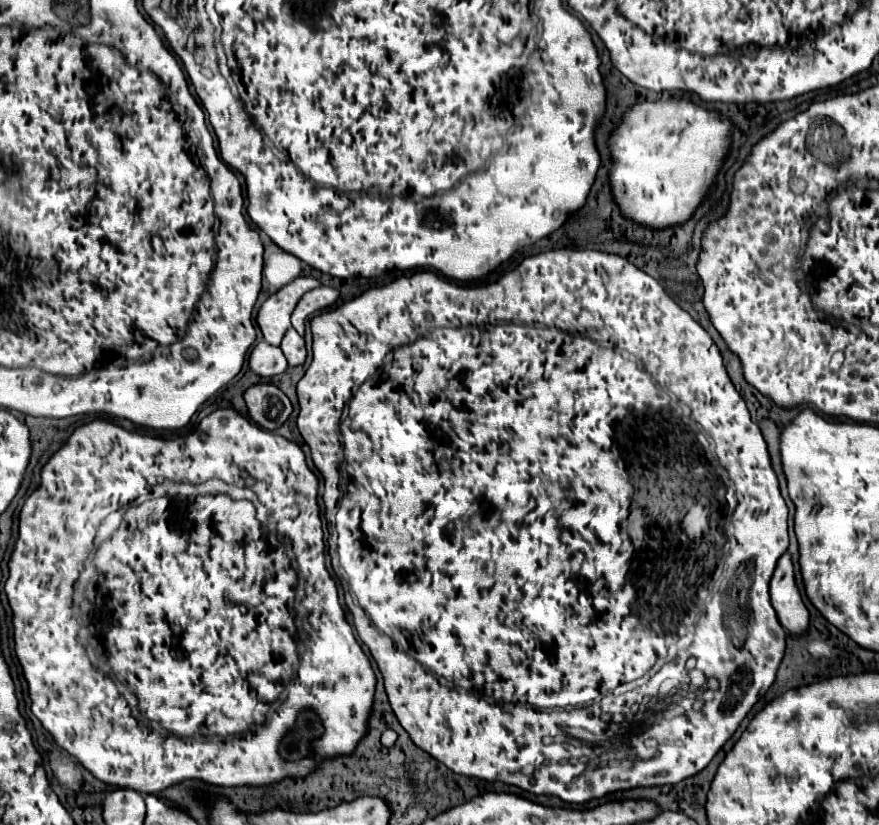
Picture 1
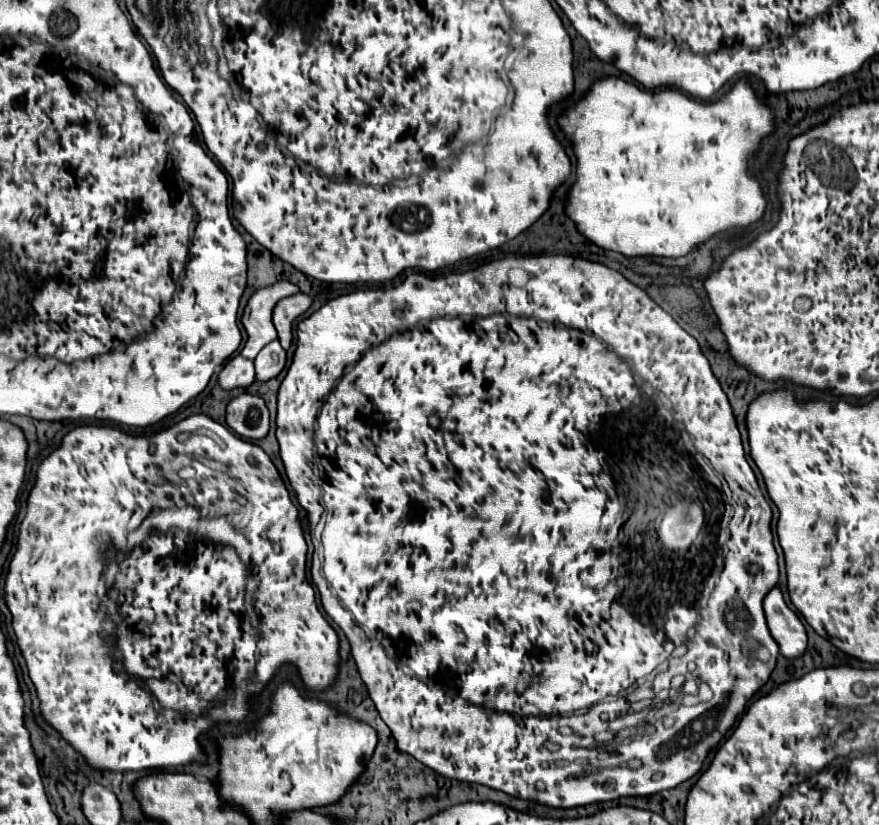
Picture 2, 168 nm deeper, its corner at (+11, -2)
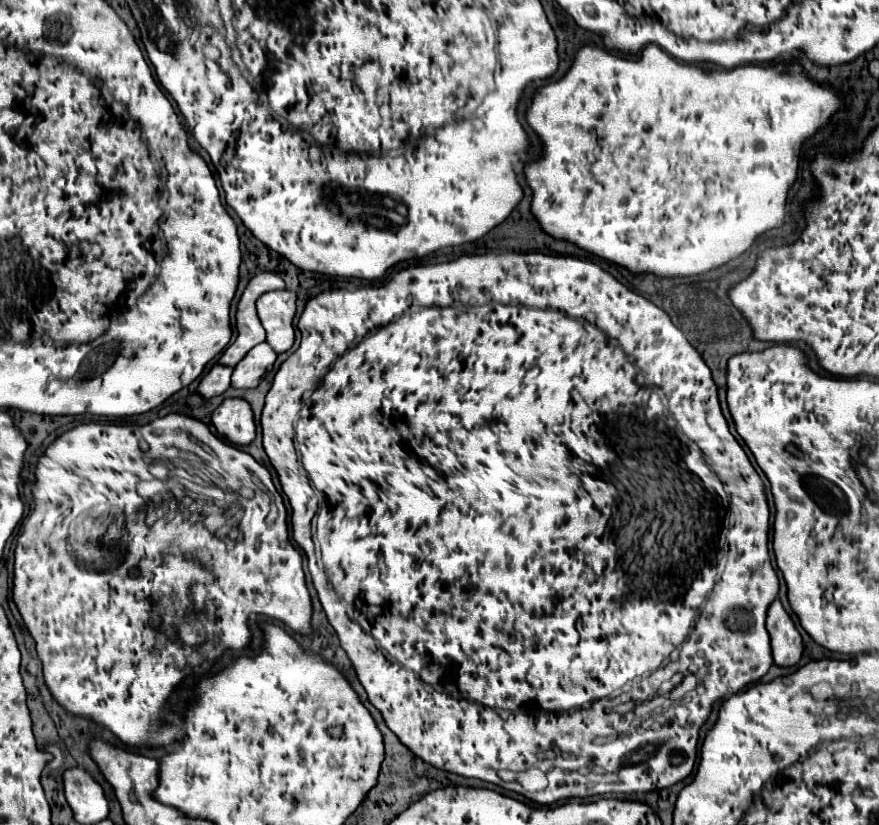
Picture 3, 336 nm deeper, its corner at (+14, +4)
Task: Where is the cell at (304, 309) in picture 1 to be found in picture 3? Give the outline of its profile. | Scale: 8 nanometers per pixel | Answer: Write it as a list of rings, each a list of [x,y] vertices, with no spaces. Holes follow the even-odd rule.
[[[276,290],[262,294],[256,302],[258,318],[266,330],[266,342],[276,354],[282,354],[294,344],[294,314],[296,314],[296,294],[290,290]]]

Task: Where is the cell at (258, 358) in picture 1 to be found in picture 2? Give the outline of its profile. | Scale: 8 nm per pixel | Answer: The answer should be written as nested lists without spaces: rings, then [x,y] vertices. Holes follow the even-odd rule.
[[[233,356],[223,370],[219,372],[219,386],[223,390],[233,388],[247,388],[255,380],[255,368],[253,362],[243,356]]]

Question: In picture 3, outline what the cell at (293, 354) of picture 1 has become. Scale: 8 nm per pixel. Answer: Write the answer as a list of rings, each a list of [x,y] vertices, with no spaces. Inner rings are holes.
[[[262,342],[260,346],[254,346],[240,364],[234,366],[232,374],[232,386],[234,388],[256,388],[266,372],[274,368],[276,352],[268,346],[268,342]]]

